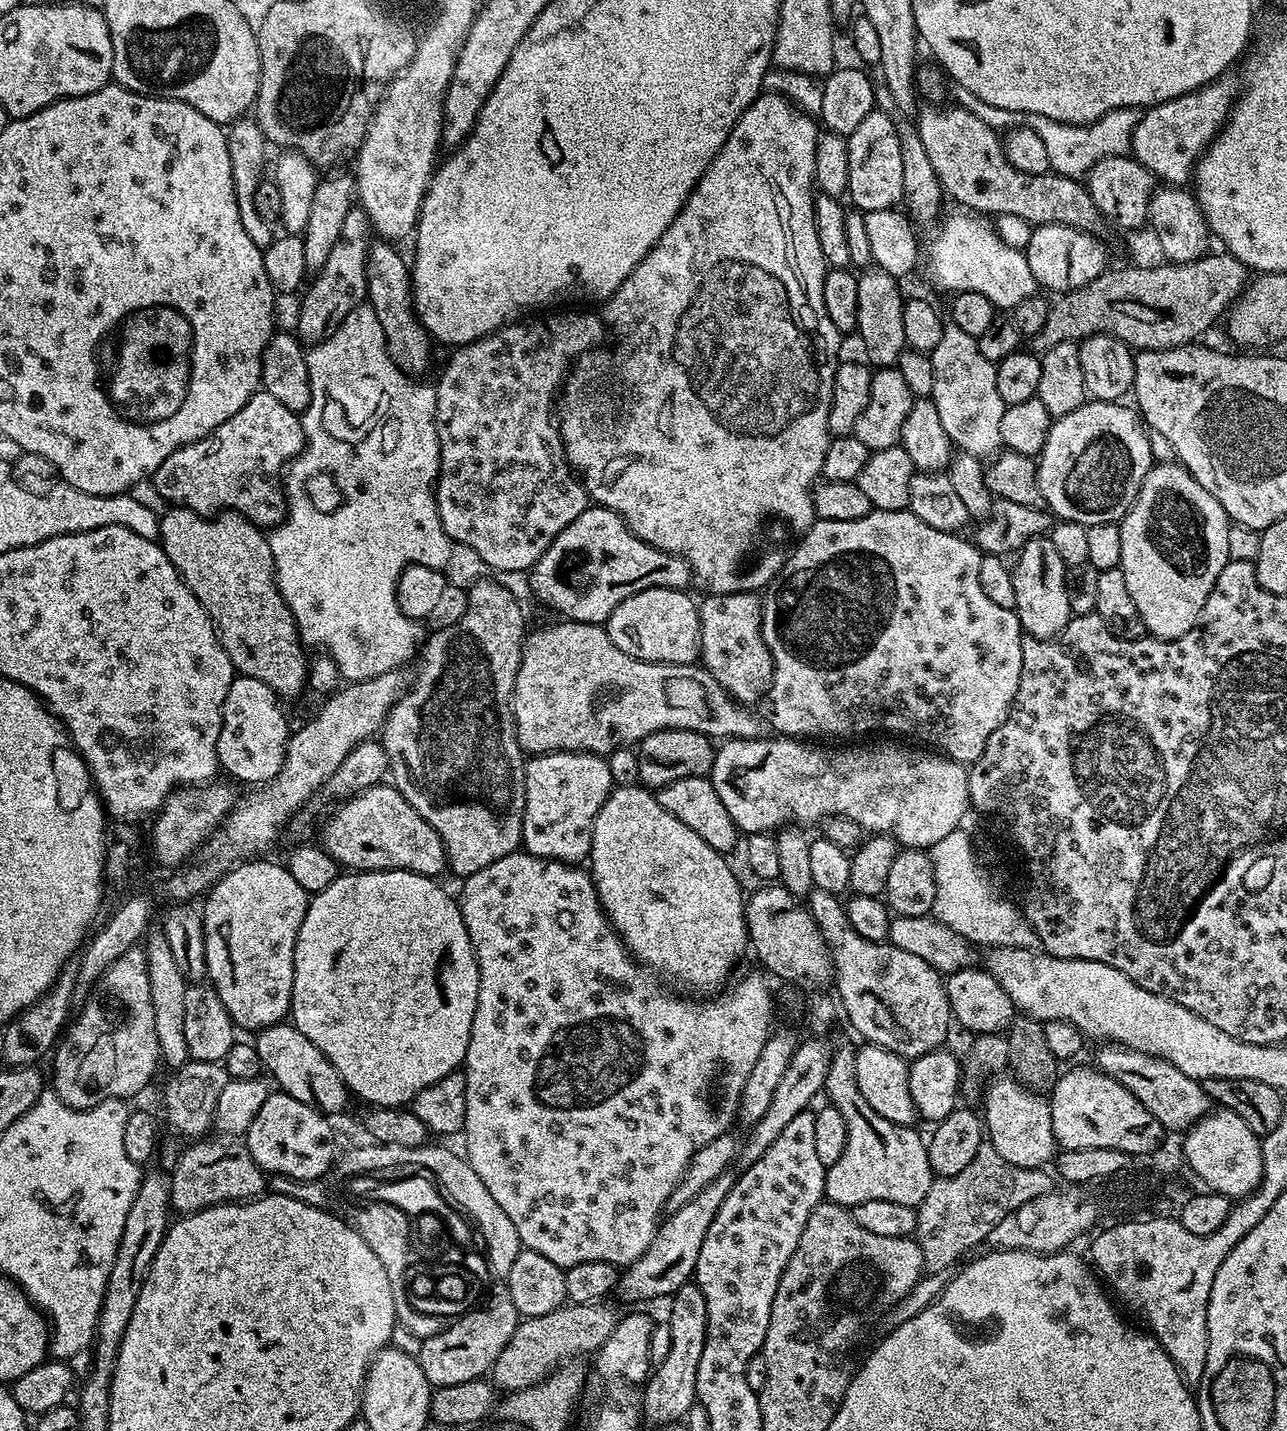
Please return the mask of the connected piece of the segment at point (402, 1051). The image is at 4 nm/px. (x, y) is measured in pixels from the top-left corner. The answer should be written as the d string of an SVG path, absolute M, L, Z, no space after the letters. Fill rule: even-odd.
M357 872L355 874L337 875L326 890L315 893L308 901L306 918L302 918L302 926L298 930L298 938L294 946L294 986L292 987L291 1023L296 1029L338 1070L344 1085L353 1097L361 1096L368 1106L377 1108L399 1108L411 1105L412 1099L426 1086L434 1086L446 1074L457 1071L466 1058L466 1050L470 1046L470 1026L474 1026L474 1010L478 1006L478 966L476 955L470 942L470 934L466 930L466 922L460 913L459 903L444 888L436 885L431 876L419 876L417 872Z

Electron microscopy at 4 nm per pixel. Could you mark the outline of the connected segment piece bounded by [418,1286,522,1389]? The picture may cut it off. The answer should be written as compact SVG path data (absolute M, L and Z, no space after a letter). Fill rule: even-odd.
M500 1286L500 1289L486 1300L463 1316L455 1317L449 1323L452 1324L449 1328L436 1333L433 1331L421 1339L425 1340L420 1344L418 1359L422 1366L422 1374L426 1374L433 1389L458 1386L458 1382L470 1382L487 1377L498 1354L502 1354L506 1342L510 1342L510 1334L514 1334L522 1317L517 1312L507 1287Z

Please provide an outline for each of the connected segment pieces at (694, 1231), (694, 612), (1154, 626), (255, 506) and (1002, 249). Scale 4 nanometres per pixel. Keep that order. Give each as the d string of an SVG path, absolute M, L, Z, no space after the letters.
M731 1171L724 1172L717 1180L710 1182L698 1198L690 1198L686 1206L675 1209L672 1217L665 1219L656 1231L654 1242L632 1264L627 1265L620 1273L618 1296L624 1300L656 1300L659 1296L670 1298L684 1284L693 1279L698 1254L702 1250L702 1242L706 1242L706 1230L710 1230L710 1222L714 1222L714 1214L718 1214L718 1206L726 1202L726 1194L730 1194L734 1176Z
M651 588L650 590L642 590L638 594L634 594L630 598L626 598L626 602L622 602L612 611L610 618L606 622L608 629L608 637L610 642L614 642L614 646L618 646L618 650L622 650L622 654L630 654L630 658L638 658L646 662L654 662L655 664L695 664L700 654L700 610L697 601L688 597L687 591L678 588Z
M1156 462L1146 474L1135 504L1119 525L1122 534L1119 568L1126 574L1126 587L1134 597L1138 614L1142 614L1145 633L1157 640L1182 638L1182 634L1189 632L1200 621L1206 598L1210 598L1210 590L1214 590L1214 582L1218 582L1222 566L1228 564L1230 521L1226 510L1222 510L1218 498L1203 488L1183 464Z
M258 390L234 414L234 418L226 418L222 426L218 426L204 440L190 442L158 466L156 473L151 476L150 484L156 487L156 492L169 505L177 508L189 508L200 516L213 517L218 512L236 512L245 516L250 523L261 530L271 530L284 519L286 501L282 487L282 473L287 465L292 463L301 450L304 449L304 425L301 417L295 412L286 410L282 402L277 402L271 394Z
M968 210L955 211L949 216L947 213L939 221L938 227L940 229L937 230L936 237L929 244L927 241L926 262L928 258L929 278L936 280L937 286L945 288L948 294L957 292L986 294L986 298L990 298L990 302L997 310L1011 310L1018 306L1018 302L1037 295L1038 285L1034 274L1030 274L1030 262L1026 262L1023 251L1011 248L1006 242L1002 242L1002 238L996 233L995 227L983 215L973 214Z

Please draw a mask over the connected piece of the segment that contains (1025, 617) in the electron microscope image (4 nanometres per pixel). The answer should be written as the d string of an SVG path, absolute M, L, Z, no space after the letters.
M1047 535L1035 536L1026 542L1015 557L1016 564L1012 568L1014 578L1014 598L1016 616L1020 627L1027 635L1039 640L1051 640L1059 637L1060 631L1068 625L1073 614L1070 602L1066 602L1066 565L1058 558L1058 550L1054 550L1054 542Z

